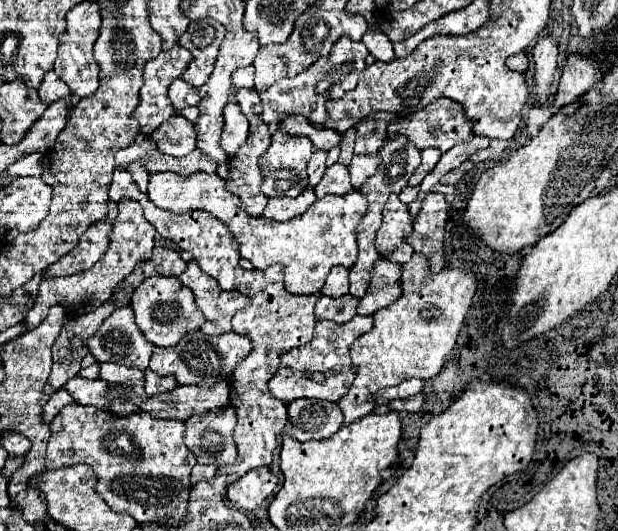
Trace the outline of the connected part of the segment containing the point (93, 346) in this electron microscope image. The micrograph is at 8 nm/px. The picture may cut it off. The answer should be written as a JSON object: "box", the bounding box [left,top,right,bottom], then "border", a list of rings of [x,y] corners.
{"box":[88,307,154,369],"border":[[[118,307],[102,325],[100,329],[94,333],[92,339],[88,339],[88,349],[90,353],[96,357],[96,361],[100,363],[120,363],[120,365],[128,365],[128,367],[138,367],[138,369],[146,369],[152,349],[154,345],[148,343],[142,335],[142,331],[138,329],[136,321],[134,321],[134,311],[130,307]]]}

